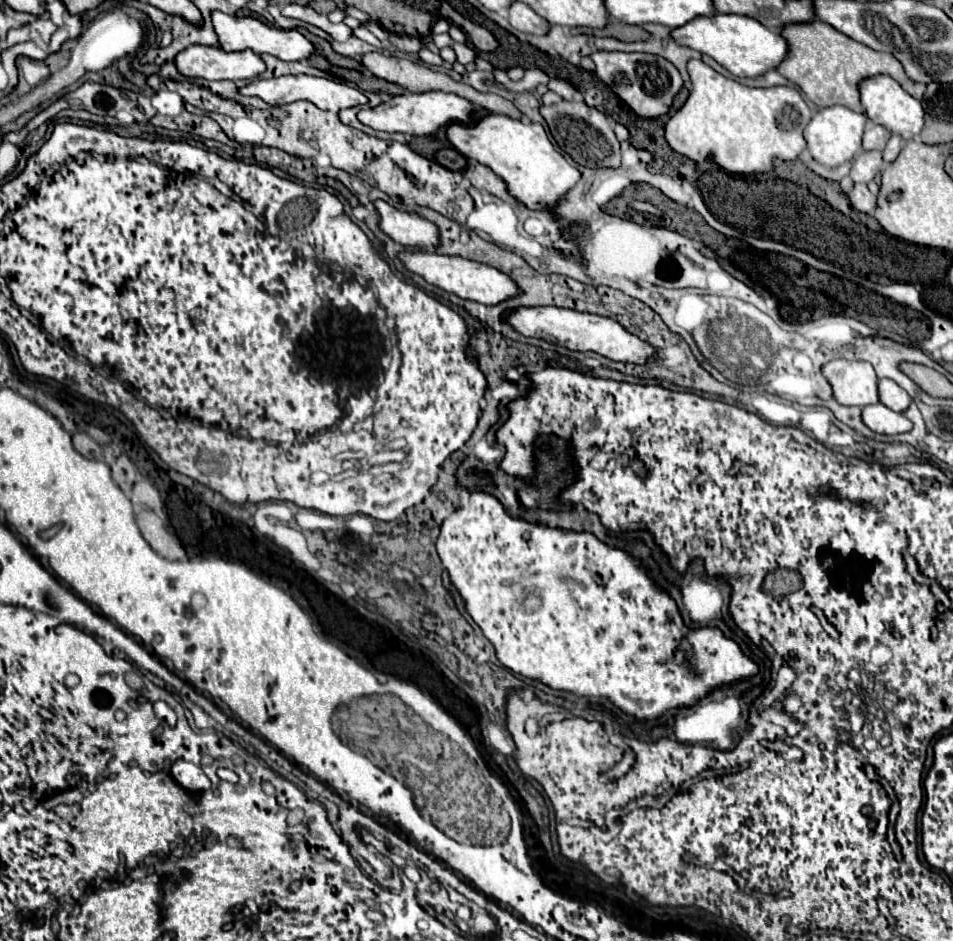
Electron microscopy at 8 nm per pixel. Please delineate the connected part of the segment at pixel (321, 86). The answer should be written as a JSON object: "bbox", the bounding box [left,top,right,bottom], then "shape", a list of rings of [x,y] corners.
{"bbox":[239,74,367,112],"shape":[[[301,74],[301,76],[279,76],[279,78],[271,78],[271,80],[257,78],[257,80],[249,82],[247,86],[239,88],[239,94],[257,96],[257,98],[261,98],[263,102],[267,102],[271,106],[281,106],[281,104],[289,104],[289,102],[297,102],[297,100],[307,100],[307,102],[313,102],[317,108],[333,110],[333,112],[339,112],[341,108],[367,104],[365,94],[357,88],[351,88],[347,84],[341,84],[341,82],[335,82],[335,80],[329,80],[329,78],[317,78],[317,76],[305,76],[305,74]]]}

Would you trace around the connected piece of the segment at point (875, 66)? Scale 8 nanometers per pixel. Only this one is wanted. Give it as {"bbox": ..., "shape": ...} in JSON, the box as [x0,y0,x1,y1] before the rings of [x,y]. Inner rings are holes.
{"bbox":[777,20,927,112],"shape":[[[821,20],[785,24],[781,28],[781,36],[787,40],[787,58],[777,66],[777,72],[781,76],[785,76],[787,80],[795,82],[807,94],[807,98],[819,108],[841,104],[841,106],[847,106],[855,112],[863,112],[863,108],[859,104],[857,84],[863,78],[875,76],[875,74],[889,74],[913,98],[923,100],[927,86],[921,82],[913,82],[905,74],[903,64],[895,56],[891,56],[889,52],[871,50],[871,48],[851,40],[849,36],[837,32],[833,26],[829,26]]]}

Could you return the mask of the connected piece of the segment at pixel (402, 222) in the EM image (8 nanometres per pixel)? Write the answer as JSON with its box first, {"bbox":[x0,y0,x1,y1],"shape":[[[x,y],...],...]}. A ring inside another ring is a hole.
{"bbox":[375,200,439,250],"shape":[[[375,200],[375,210],[379,214],[379,228],[397,244],[403,246],[423,246],[425,250],[435,250],[439,230],[429,220],[419,214],[399,212],[383,200]]]}

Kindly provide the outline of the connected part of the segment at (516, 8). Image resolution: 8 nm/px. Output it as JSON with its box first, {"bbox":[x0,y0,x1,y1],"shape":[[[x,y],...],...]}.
{"bbox":[509,2,547,34],"shape":[[[511,2],[509,6],[509,24],[521,32],[529,34],[545,34],[547,26],[545,20],[535,14],[527,4],[523,2]]]}

